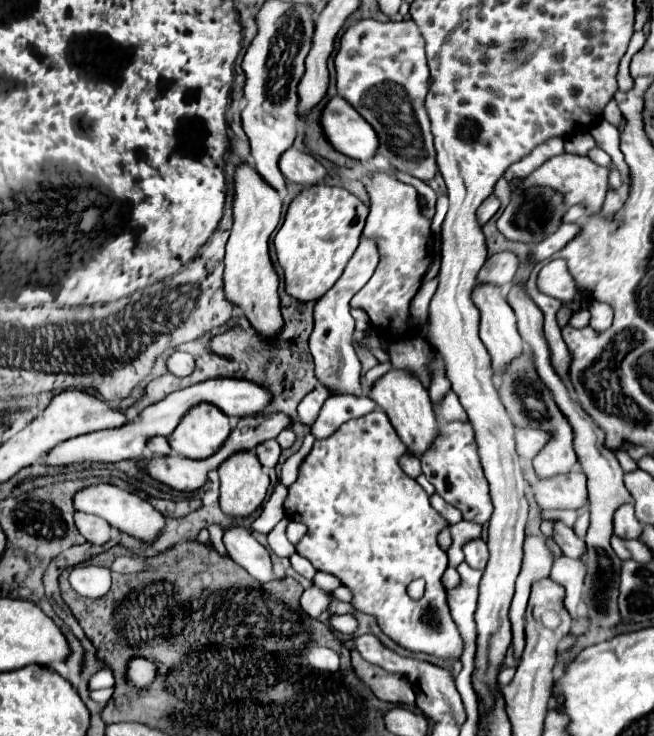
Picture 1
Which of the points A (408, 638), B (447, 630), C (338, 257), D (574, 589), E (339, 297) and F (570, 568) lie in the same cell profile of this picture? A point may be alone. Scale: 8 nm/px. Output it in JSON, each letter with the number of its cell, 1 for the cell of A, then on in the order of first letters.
{"A":1,"B":1,"C":2,"D":3,"E":4,"F":3}

